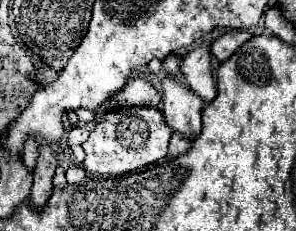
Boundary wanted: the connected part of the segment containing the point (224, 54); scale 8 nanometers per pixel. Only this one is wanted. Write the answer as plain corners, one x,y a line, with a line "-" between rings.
227,31
211,43
211,55
215,55
217,61
227,61
247,39
251,39
249,31

